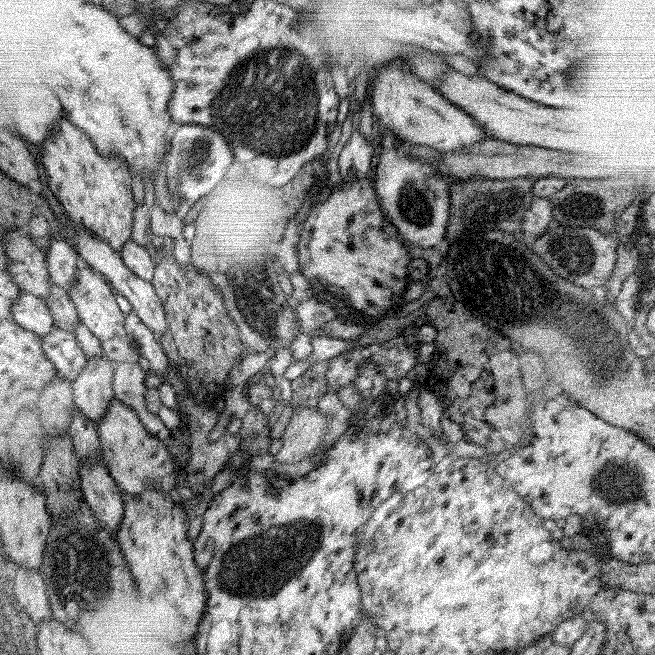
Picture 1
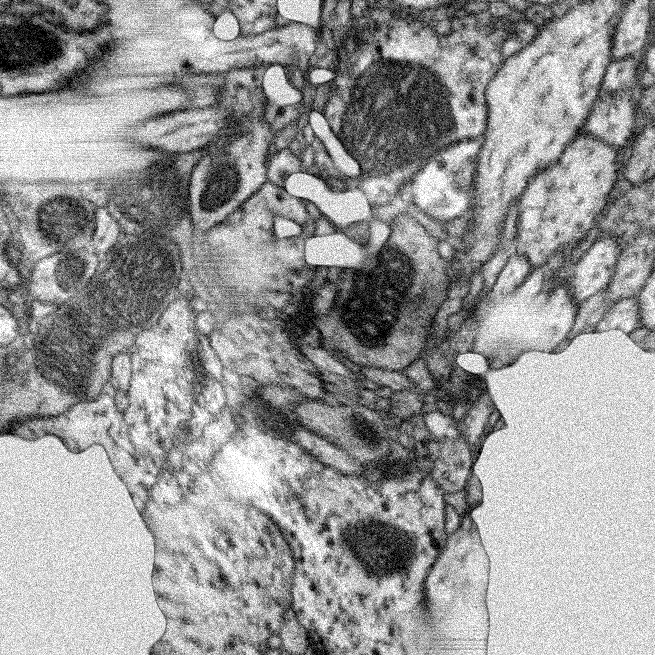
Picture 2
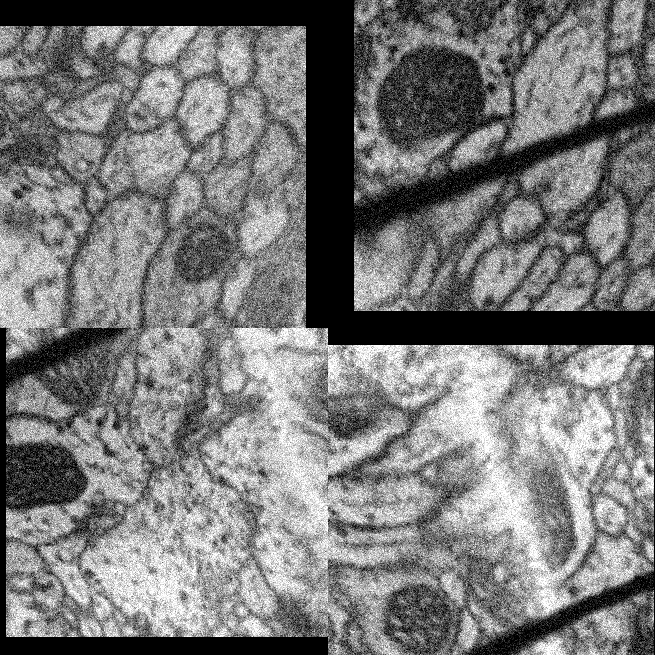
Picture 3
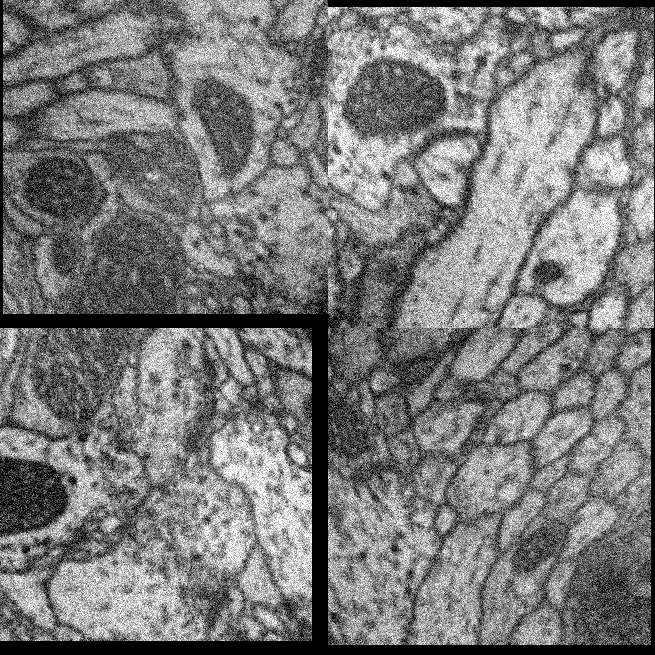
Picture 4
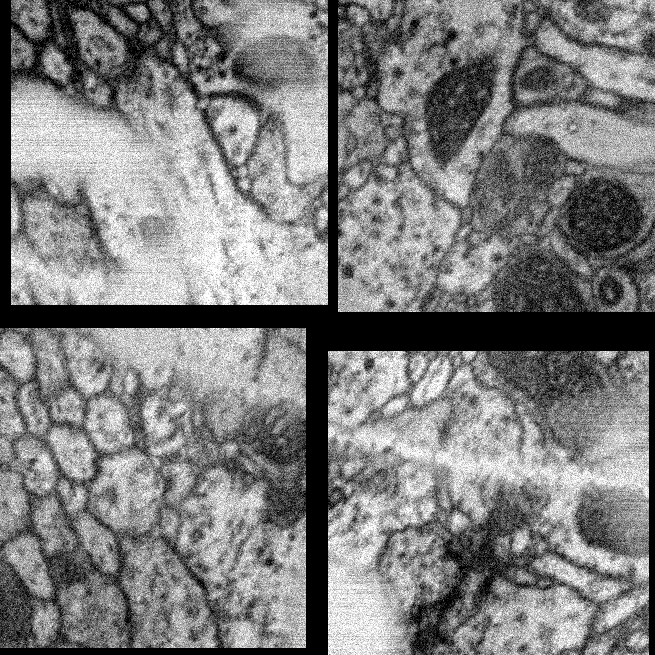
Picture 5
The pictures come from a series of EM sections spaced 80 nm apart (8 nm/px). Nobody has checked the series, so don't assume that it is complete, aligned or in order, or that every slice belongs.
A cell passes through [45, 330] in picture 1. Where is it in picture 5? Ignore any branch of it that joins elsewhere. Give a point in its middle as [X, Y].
[15, 354]

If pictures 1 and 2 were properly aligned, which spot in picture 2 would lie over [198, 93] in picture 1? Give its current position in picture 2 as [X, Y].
[466, 103]

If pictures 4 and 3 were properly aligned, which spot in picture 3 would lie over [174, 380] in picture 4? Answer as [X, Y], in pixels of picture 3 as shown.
[167, 380]

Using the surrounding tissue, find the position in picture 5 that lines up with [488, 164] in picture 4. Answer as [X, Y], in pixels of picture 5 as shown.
[198, 128]

